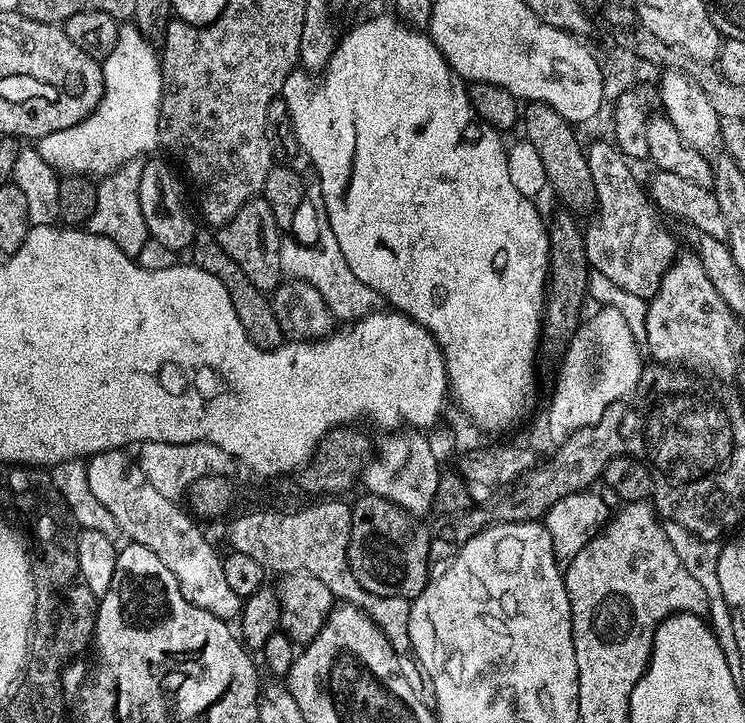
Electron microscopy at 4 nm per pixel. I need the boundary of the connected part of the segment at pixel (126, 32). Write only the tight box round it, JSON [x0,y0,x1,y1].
[38,23,164,178]

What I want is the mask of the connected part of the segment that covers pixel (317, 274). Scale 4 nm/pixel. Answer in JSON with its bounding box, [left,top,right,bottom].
[280,207,381,322]

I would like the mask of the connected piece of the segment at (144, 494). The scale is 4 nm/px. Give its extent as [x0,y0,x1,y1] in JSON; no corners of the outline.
[86,448,242,621]

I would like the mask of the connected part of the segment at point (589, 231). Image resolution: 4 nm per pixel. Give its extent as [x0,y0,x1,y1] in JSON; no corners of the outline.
[583,140,678,301]

